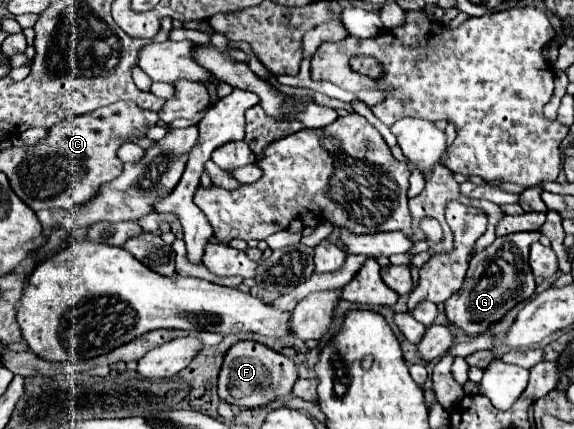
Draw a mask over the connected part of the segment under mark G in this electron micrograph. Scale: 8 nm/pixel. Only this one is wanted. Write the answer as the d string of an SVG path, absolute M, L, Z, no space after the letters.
M509 234L505 238L495 238L491 246L477 252L469 262L469 270L461 290L445 302L449 326L463 328L467 336L483 334L491 324L503 320L511 308L531 298L537 284L527 258L529 246L535 240L539 240L539 234Z

